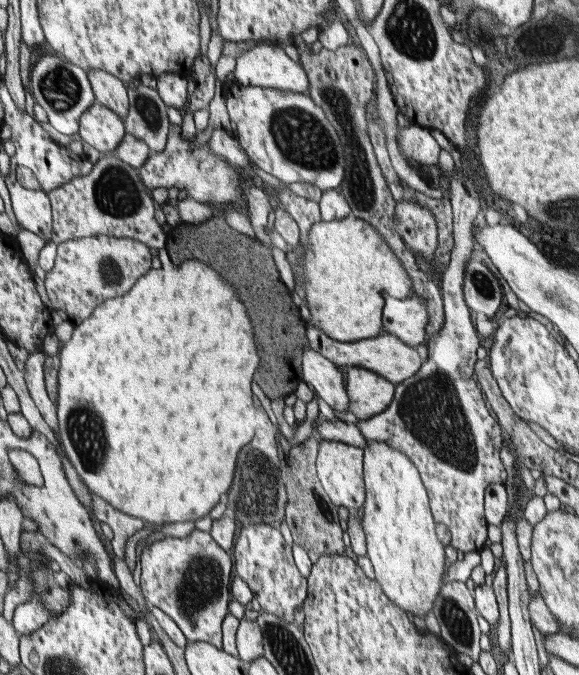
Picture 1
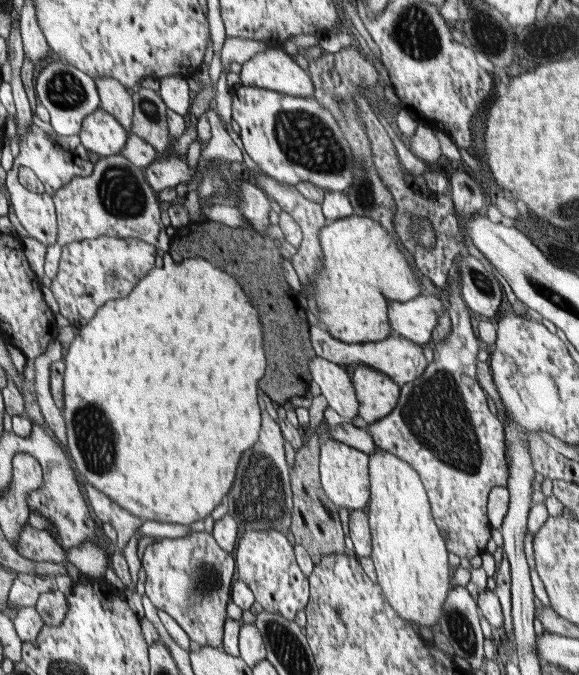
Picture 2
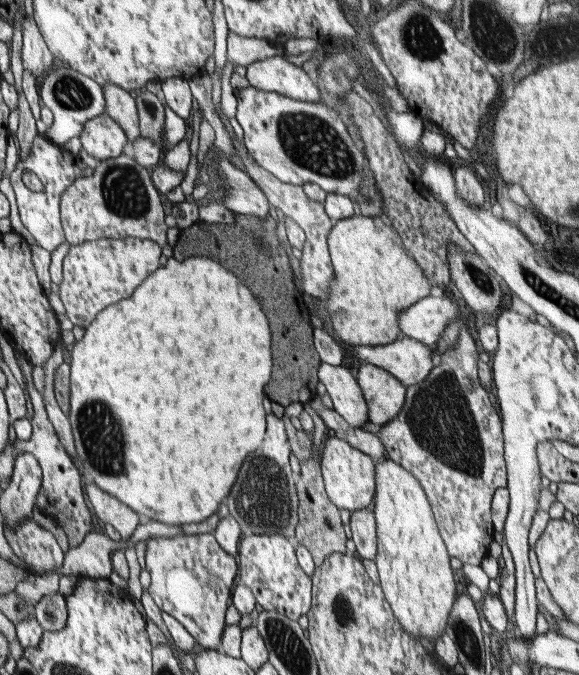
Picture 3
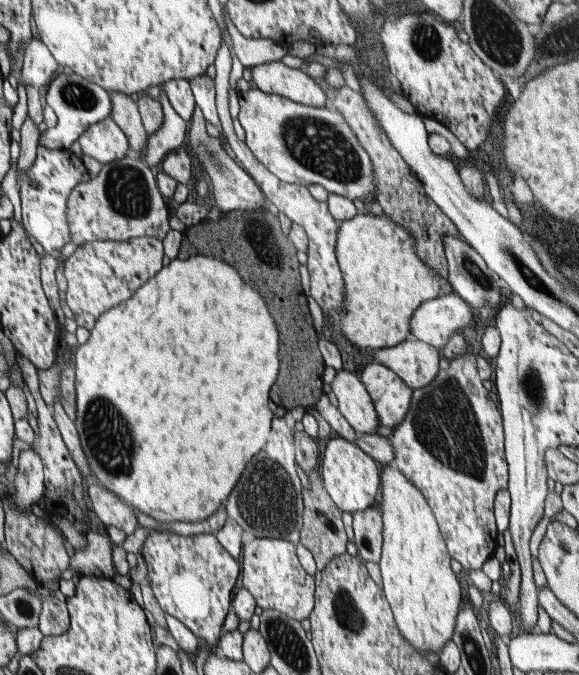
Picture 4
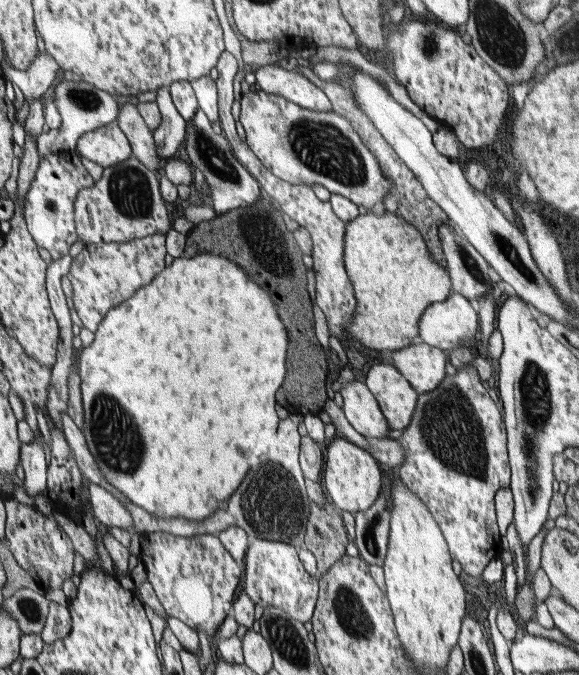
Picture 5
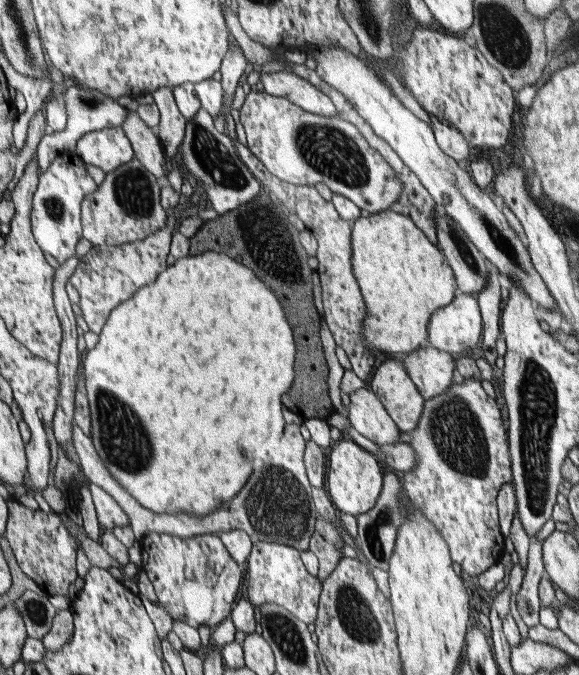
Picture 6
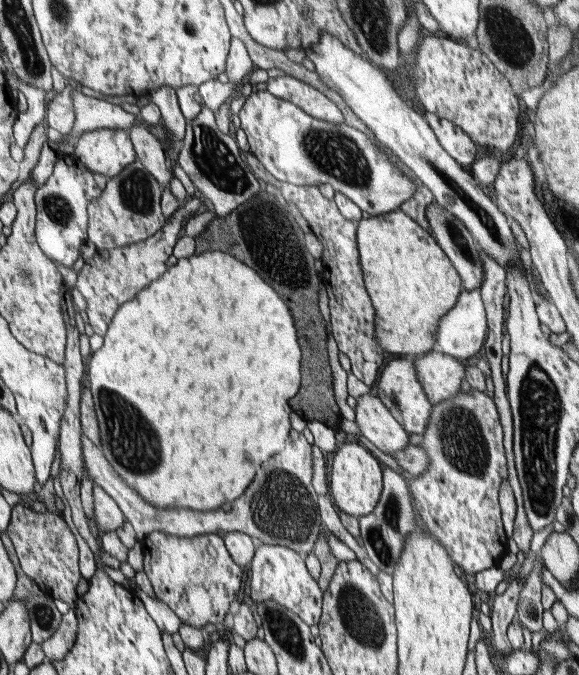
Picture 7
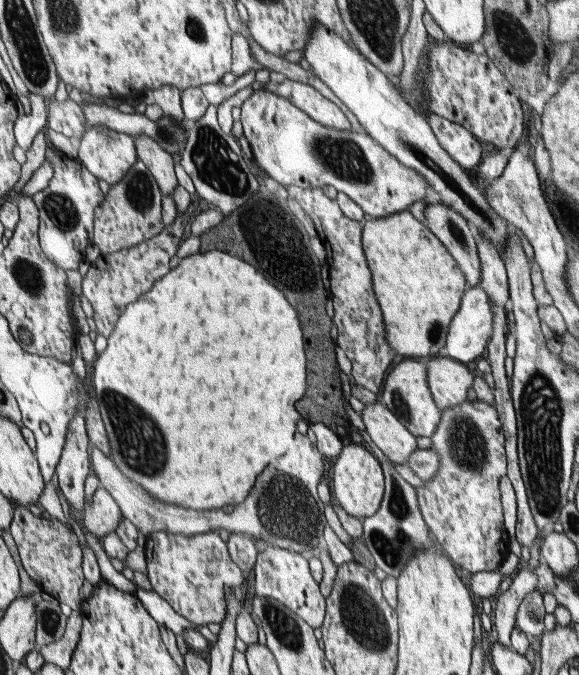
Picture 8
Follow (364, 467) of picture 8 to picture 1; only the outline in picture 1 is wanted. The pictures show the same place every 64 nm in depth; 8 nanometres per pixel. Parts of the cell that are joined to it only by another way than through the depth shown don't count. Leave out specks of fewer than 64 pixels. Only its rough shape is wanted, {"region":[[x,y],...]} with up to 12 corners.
{"region":[[319,440],[317,478],[337,508],[365,502],[363,450]]}

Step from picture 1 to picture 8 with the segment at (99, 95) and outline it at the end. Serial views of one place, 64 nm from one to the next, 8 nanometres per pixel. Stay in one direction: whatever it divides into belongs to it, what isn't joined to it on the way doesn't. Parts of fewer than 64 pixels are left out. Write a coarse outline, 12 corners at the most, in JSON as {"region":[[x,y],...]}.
{"region":[[143,134],[135,136],[139,162],[171,196],[173,158]]}

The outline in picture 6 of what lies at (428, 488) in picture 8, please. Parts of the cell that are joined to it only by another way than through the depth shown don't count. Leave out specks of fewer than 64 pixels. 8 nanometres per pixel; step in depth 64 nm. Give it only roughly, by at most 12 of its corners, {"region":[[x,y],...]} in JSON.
{"region":[[477,376],[425,398],[403,494],[473,578],[513,482]]}

